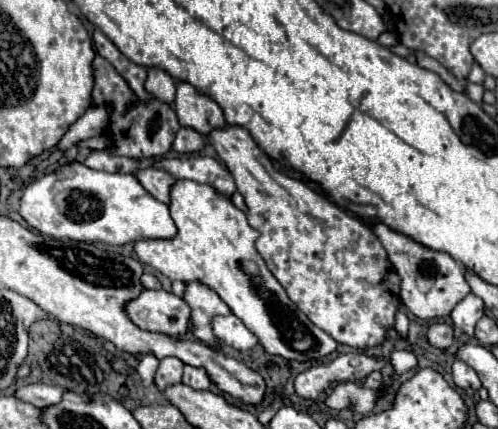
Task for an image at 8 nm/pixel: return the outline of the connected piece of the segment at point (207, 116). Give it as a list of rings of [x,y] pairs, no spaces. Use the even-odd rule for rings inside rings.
[[[177,82],[175,110],[181,126],[195,128],[201,134],[209,134],[209,130],[225,126],[219,104],[209,96],[197,92],[189,82]]]

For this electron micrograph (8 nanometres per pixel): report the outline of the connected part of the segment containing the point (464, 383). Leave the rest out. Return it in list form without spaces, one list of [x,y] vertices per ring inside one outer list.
[[[461,360],[453,362],[453,382],[457,384],[457,388],[463,388],[463,390],[481,388],[481,380],[479,380],[477,372],[471,366],[465,366],[465,362],[461,362]]]

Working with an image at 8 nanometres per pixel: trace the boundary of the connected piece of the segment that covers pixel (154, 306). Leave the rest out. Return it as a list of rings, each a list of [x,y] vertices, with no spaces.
[[[143,288],[141,294],[125,304],[125,314],[141,330],[161,332],[167,336],[185,334],[185,322],[191,318],[189,306],[167,290]]]

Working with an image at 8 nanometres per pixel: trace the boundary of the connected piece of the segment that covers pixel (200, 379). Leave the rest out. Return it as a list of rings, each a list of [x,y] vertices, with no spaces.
[[[185,366],[185,374],[183,374],[183,384],[195,388],[195,390],[209,390],[211,386],[211,378],[207,374],[205,368],[195,368],[195,366]]]

